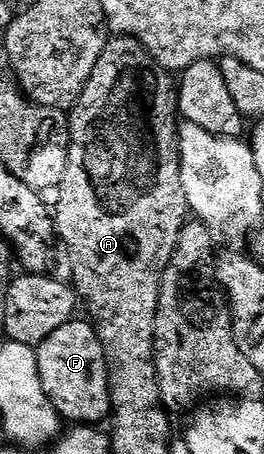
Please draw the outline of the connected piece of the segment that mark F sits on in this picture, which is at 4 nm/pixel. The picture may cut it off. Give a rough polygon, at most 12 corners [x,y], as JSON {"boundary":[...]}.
{"boundary":[[68,320],[36,345],[43,394],[62,421],[110,415],[96,327]]}

